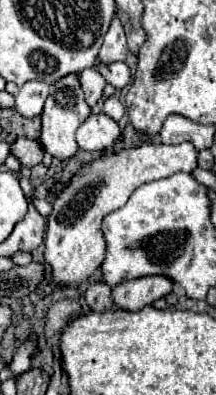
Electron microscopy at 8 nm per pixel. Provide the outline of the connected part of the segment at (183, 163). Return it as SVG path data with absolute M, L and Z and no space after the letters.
M143 142L139 148L125 148L109 156L97 156L83 164L83 168L79 168L71 178L69 186L55 198L53 212L47 218L43 256L49 266L49 276L39 290L43 294L51 294L57 284L69 288L83 284L105 258L105 242L99 222L111 210L119 210L141 184L169 178L175 172L191 172L193 168L197 168L197 150L189 142L177 146Z

